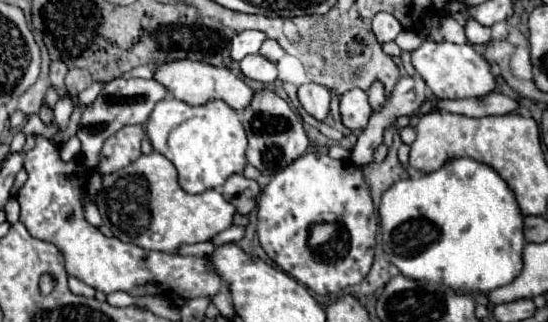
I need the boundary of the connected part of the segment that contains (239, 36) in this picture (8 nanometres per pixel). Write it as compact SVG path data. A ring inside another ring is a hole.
M240 31L240 33L236 33L232 39L232 47L230 47L232 59L242 61L246 55L258 53L264 39L266 39L266 35L262 31Z

